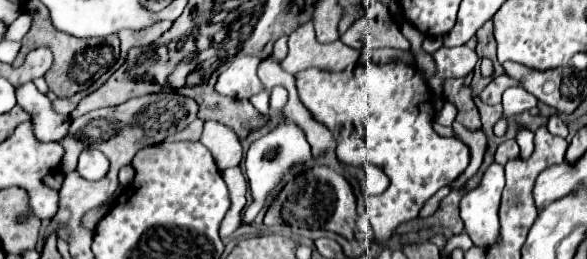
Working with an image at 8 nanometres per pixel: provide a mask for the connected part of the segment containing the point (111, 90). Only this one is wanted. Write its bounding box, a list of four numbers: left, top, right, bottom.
[69,48,163,118]

